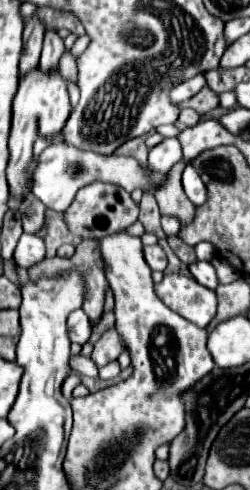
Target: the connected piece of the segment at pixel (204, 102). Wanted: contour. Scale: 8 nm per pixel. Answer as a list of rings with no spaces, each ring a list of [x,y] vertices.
[[[202,88],[194,98],[178,104],[180,108],[194,108],[198,114],[208,114],[210,110],[218,108],[220,104],[220,94],[216,94],[214,90],[208,90],[208,88]]]

